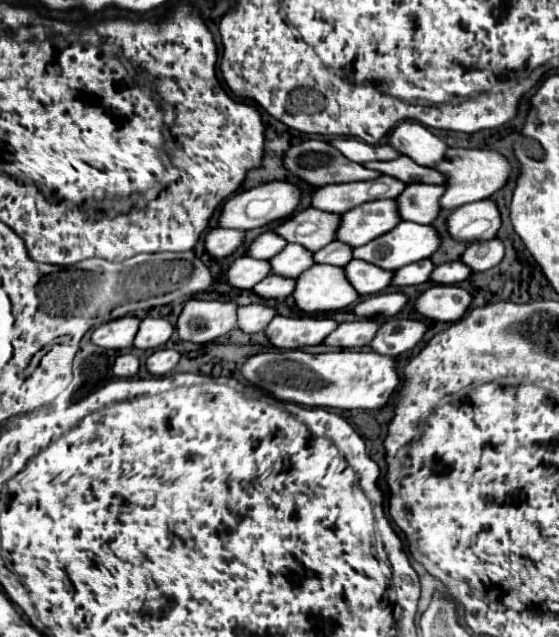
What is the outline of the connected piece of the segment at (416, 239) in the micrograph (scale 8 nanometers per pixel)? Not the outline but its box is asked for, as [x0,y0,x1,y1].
[352,222,440,270]

